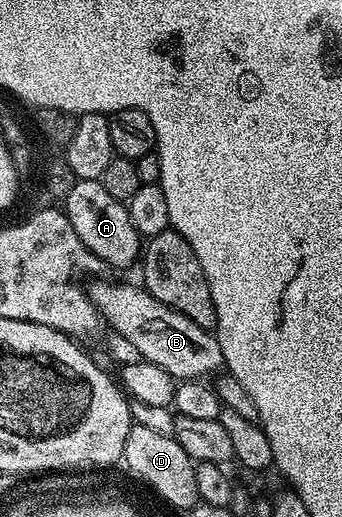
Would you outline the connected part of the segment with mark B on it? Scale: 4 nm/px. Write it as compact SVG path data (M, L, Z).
M103 279L92 280L95 282L86 286L88 297L104 322L141 351L143 360L157 363L157 367L161 367L161 371L169 371L176 382L207 379L210 373L218 374L224 368L224 356L214 332L198 327L188 316L153 299L153 295L142 284L126 285L123 281L99 280Z

